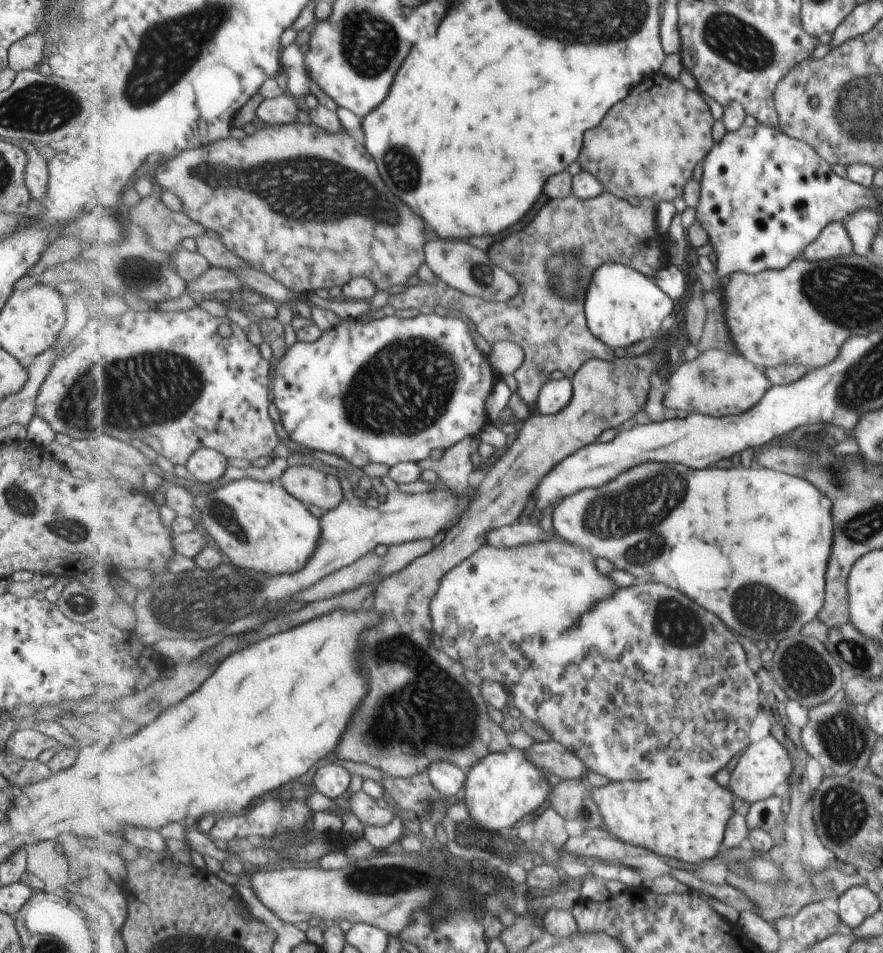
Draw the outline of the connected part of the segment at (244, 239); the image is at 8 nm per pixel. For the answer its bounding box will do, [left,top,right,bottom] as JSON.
[151,123,428,293]

